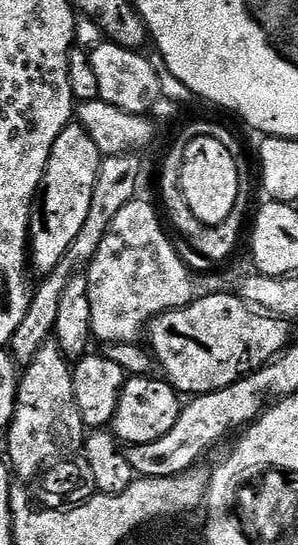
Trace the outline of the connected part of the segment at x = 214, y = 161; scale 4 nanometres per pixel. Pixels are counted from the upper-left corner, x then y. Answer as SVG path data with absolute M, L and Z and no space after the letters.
M193 138L183 147L179 188L189 212L204 227L217 226L228 219L237 201L241 189L237 159L237 154L227 147L227 143L216 138Z

